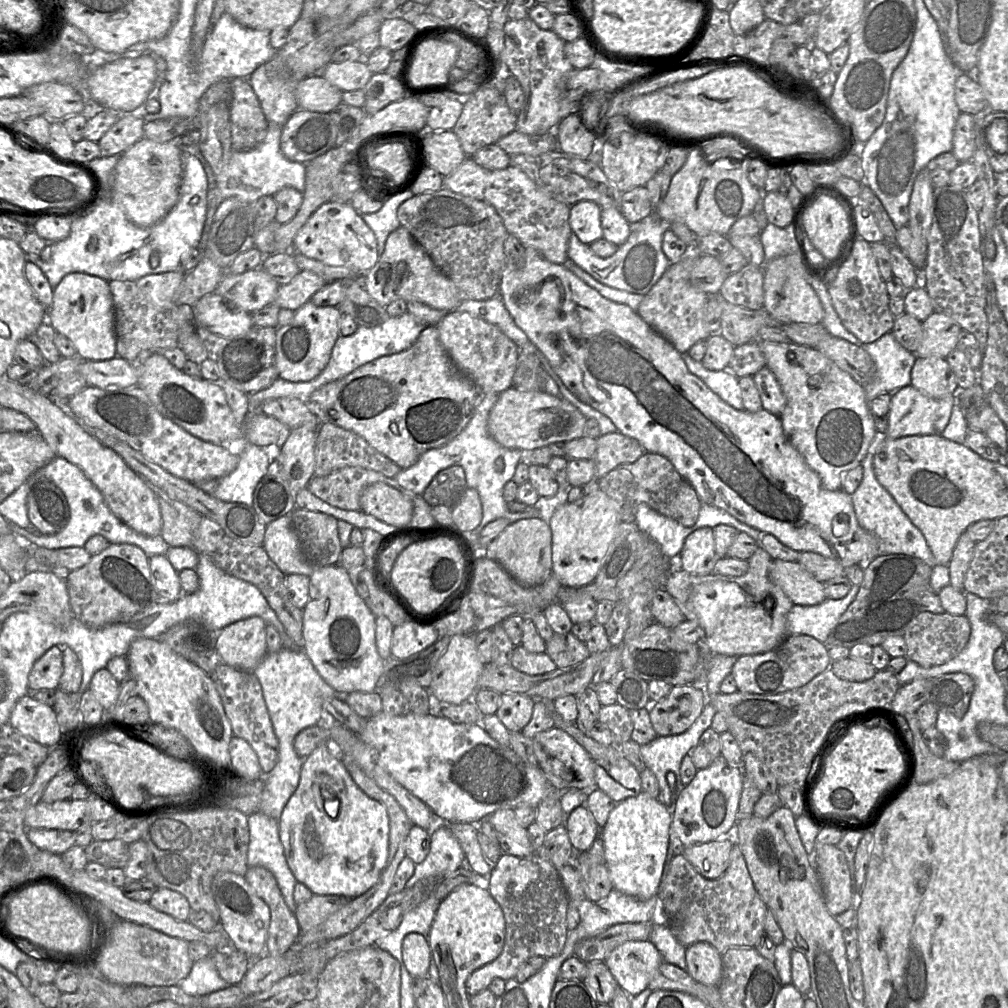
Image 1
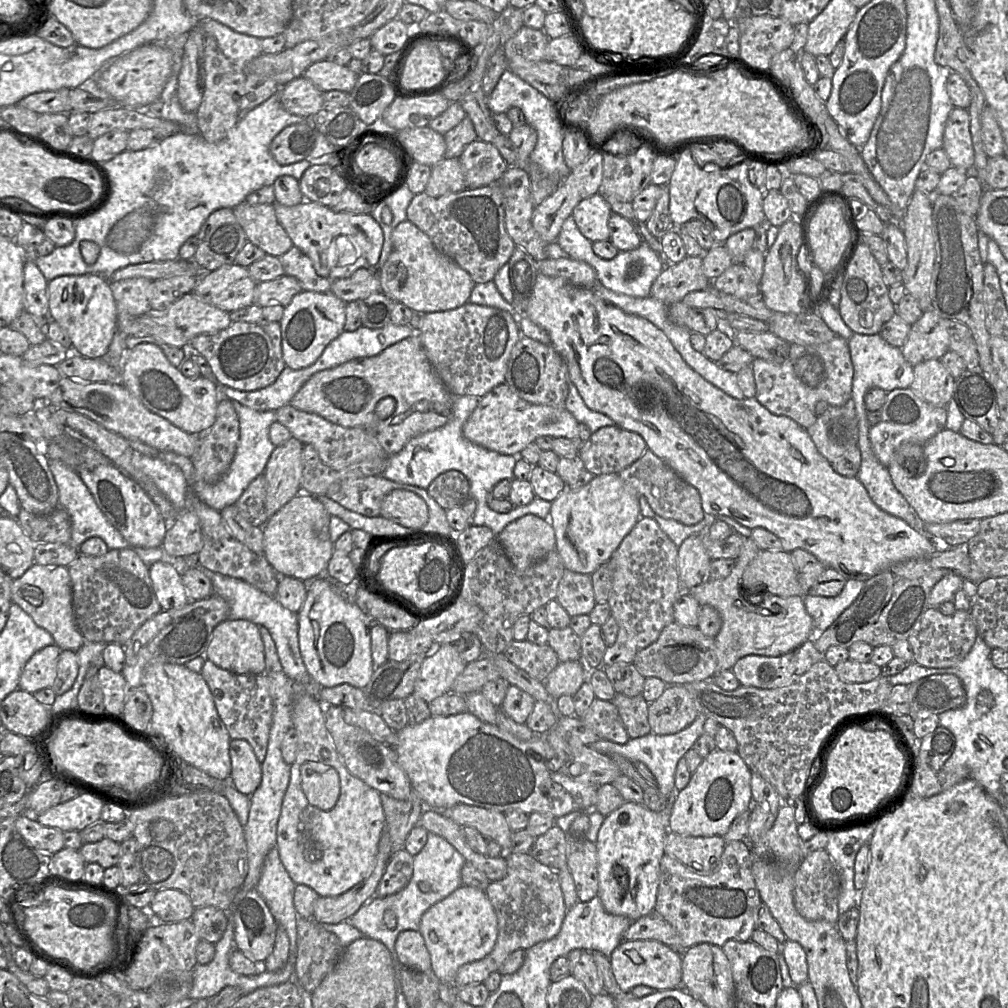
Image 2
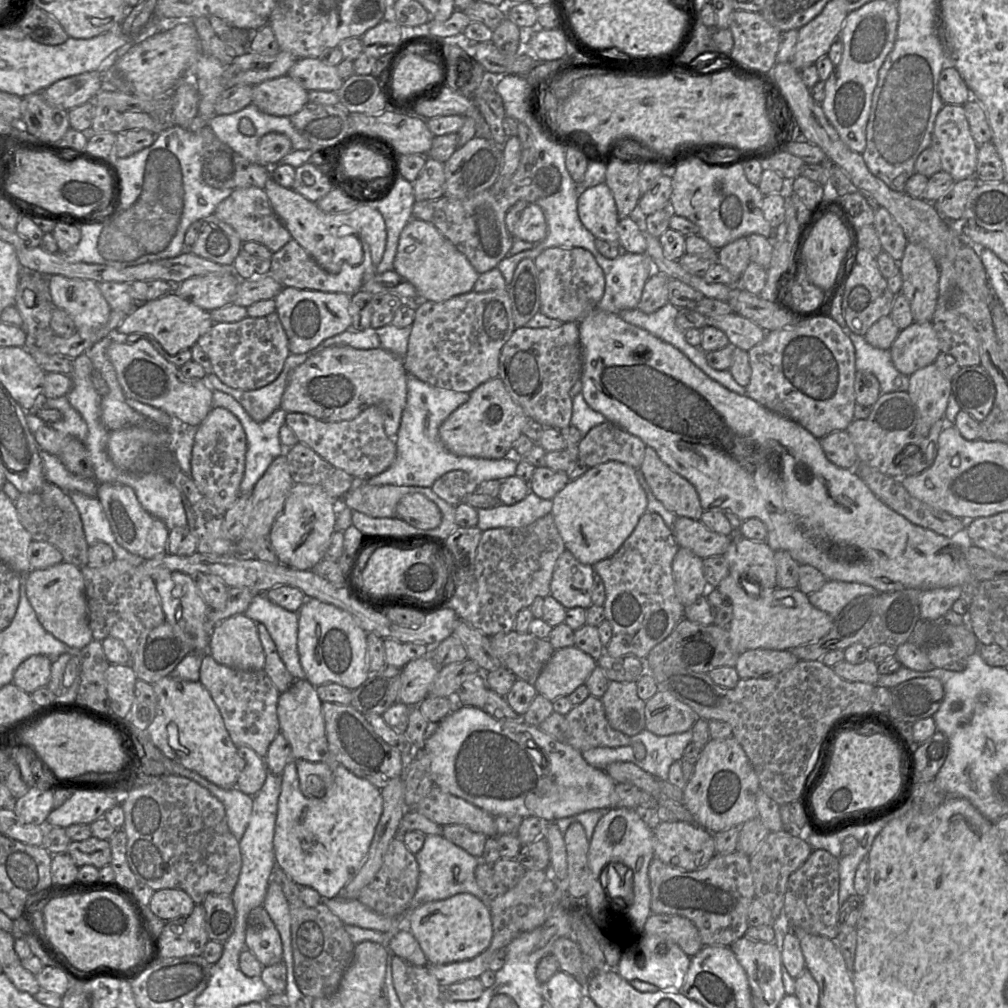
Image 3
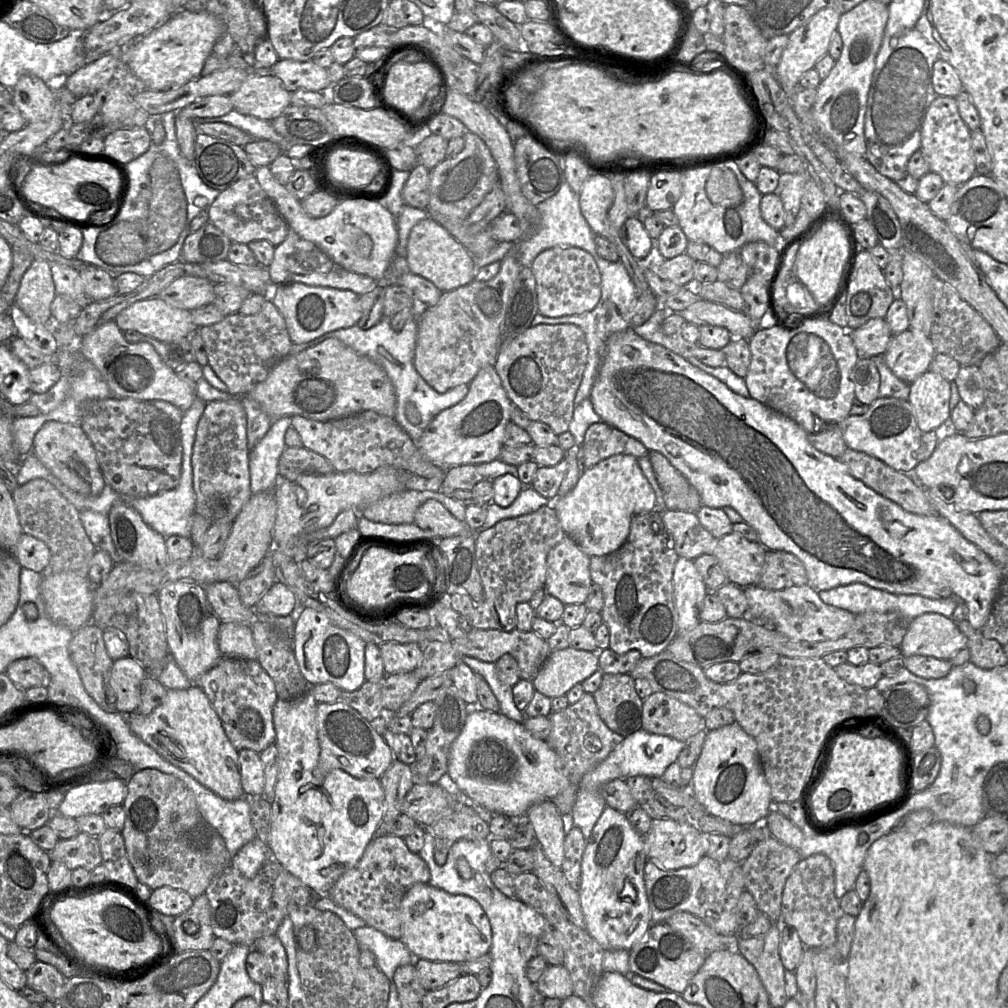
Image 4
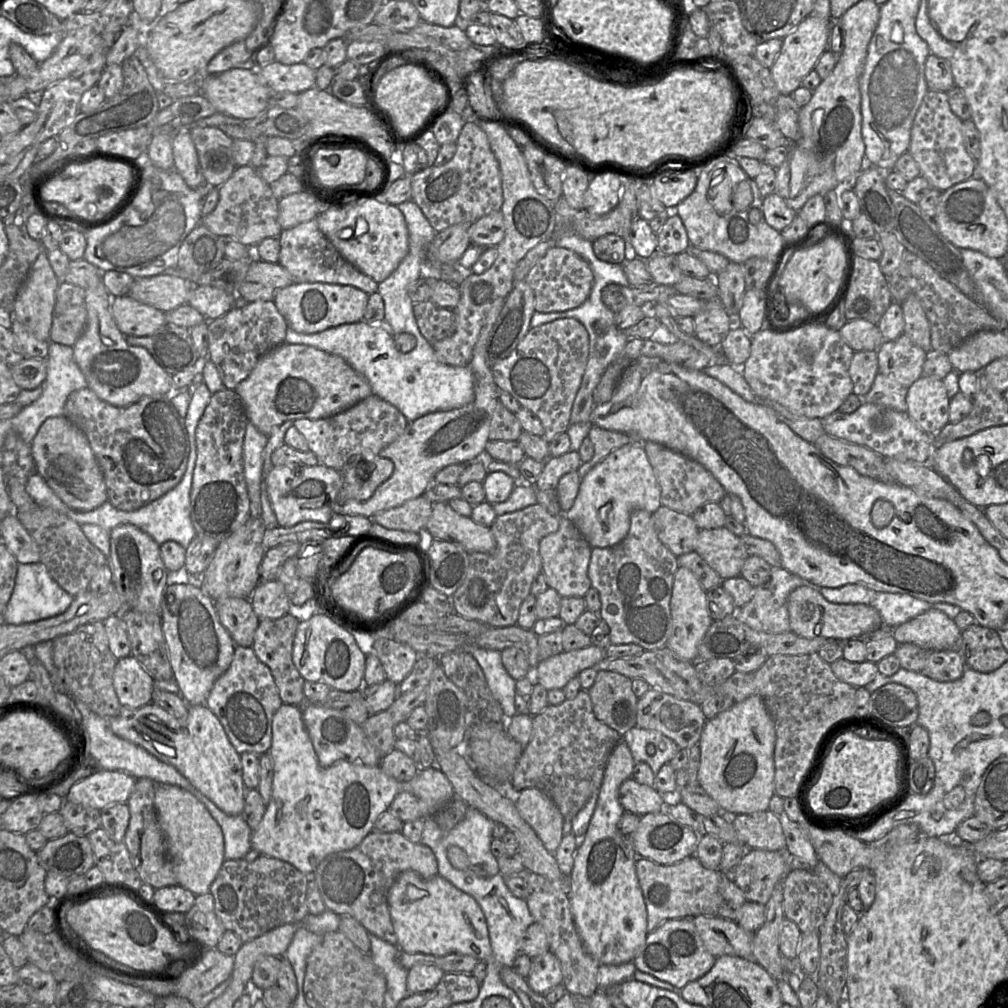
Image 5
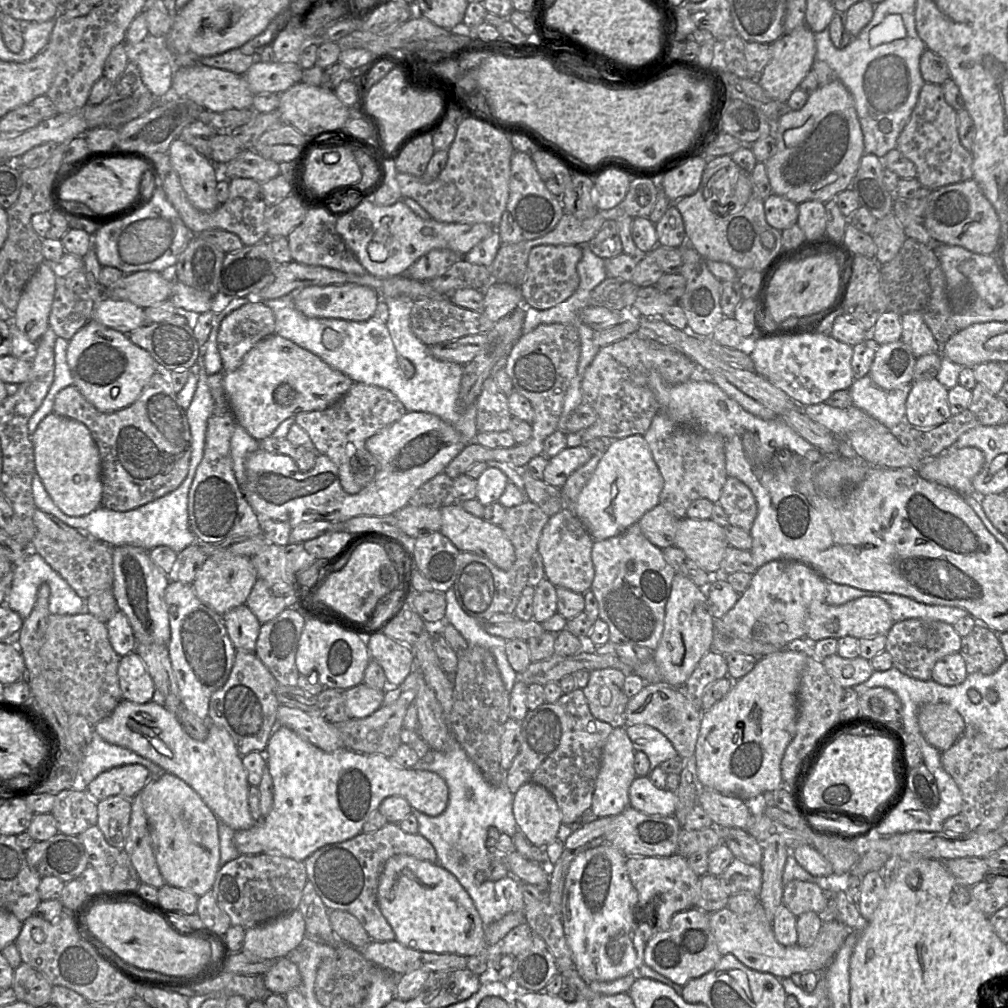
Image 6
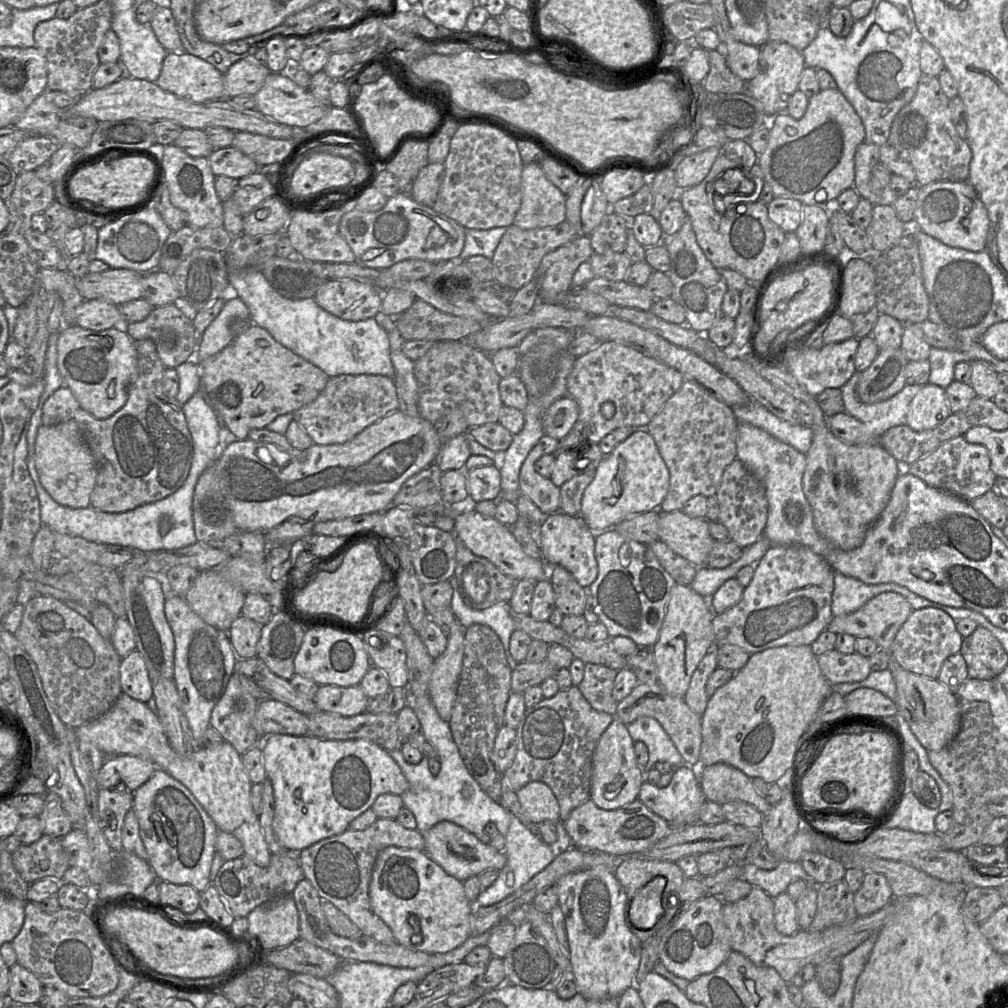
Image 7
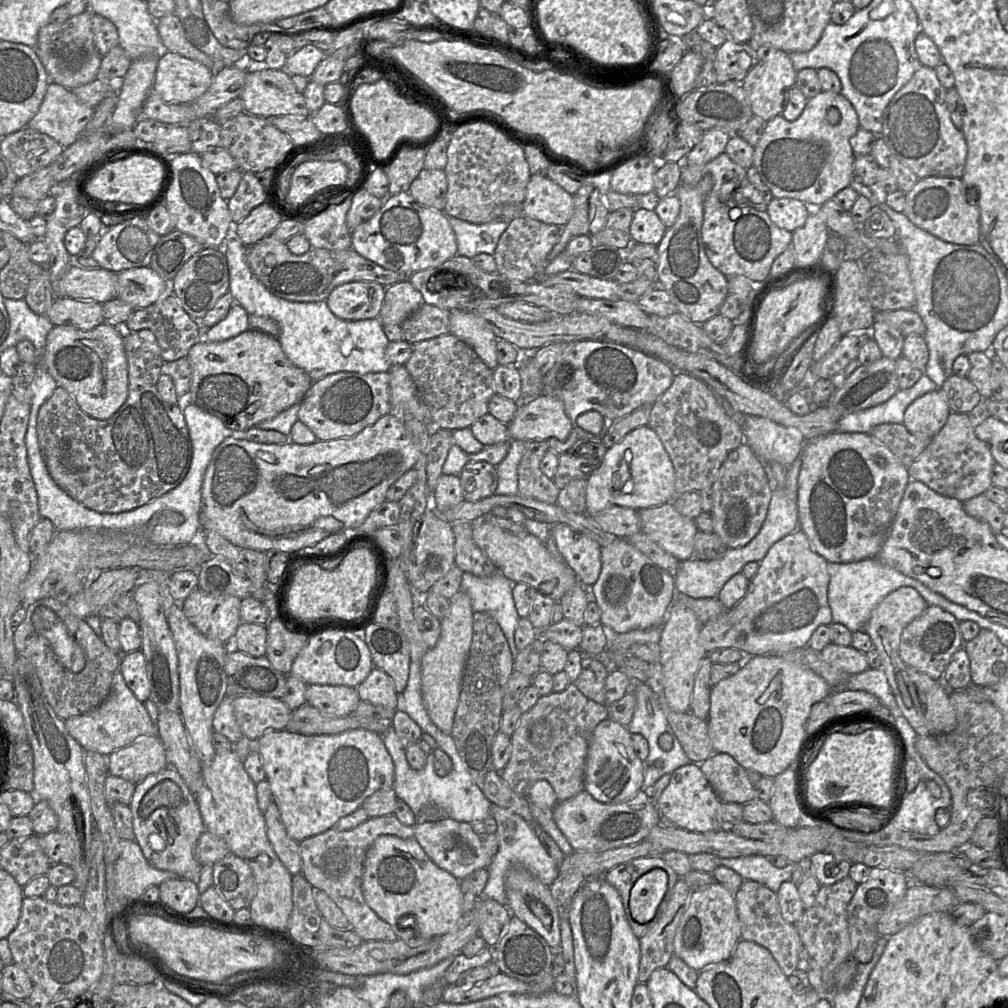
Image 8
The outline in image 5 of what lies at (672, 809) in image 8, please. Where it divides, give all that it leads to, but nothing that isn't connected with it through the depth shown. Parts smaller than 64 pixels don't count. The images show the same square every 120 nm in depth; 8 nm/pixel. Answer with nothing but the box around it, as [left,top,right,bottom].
[618,778,666,815]

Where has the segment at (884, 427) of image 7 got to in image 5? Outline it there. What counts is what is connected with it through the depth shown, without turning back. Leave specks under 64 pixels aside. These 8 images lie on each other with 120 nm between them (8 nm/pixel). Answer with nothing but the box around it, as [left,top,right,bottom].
[862,372,908,412]

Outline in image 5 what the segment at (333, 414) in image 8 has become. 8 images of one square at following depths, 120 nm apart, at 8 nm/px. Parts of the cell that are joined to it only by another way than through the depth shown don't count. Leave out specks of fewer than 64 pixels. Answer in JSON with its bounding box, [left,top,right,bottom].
[293,394,408,501]

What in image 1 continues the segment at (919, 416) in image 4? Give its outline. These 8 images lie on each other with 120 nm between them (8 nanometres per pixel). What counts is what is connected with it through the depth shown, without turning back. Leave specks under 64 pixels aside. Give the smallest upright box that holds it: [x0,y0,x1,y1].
[911,357,958,398]

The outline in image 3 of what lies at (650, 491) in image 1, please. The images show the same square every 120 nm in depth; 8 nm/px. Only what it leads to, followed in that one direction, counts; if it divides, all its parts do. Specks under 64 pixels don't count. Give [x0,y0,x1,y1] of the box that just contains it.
[639,446,703,520]

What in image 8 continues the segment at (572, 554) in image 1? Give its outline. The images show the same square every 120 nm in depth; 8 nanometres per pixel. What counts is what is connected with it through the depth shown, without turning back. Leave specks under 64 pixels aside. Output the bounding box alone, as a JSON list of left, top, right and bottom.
[586,425,674,515]

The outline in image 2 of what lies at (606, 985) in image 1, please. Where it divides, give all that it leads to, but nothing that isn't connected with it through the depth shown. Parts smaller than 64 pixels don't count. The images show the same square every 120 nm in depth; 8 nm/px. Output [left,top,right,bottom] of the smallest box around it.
[566,949,603,996]

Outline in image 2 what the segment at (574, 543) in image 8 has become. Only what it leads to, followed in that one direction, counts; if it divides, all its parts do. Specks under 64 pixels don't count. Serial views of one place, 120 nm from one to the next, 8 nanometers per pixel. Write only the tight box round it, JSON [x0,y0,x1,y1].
[556,569,596,617]

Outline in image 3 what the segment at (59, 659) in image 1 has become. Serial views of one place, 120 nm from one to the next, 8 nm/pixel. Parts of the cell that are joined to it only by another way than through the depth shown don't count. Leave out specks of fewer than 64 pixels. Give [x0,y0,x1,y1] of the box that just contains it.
[12,655,52,694]

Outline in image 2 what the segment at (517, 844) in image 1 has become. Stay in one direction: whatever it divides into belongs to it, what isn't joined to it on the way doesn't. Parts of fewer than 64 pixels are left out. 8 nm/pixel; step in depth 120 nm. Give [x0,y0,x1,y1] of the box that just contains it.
[441,804,512,852]

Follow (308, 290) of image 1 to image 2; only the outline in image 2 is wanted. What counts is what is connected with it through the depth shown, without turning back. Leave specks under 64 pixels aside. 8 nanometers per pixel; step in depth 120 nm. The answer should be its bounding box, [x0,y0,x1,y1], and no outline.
[254,275,302,307]

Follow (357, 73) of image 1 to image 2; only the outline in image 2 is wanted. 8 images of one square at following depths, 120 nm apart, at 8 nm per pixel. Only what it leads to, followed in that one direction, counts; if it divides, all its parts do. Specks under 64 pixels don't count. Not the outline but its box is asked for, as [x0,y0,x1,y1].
[303,59,359,93]

